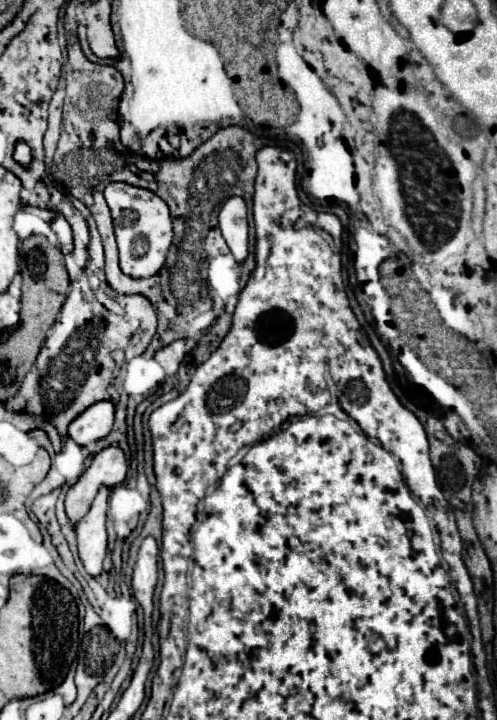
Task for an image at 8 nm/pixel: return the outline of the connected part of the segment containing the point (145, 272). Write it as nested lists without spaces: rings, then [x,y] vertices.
[[[110,183],[104,189],[106,203],[112,213],[118,251],[120,251],[120,267],[130,277],[150,277],[156,275],[168,255],[168,249],[172,245],[172,217],[170,209],[164,199],[160,199],[156,193],[134,187],[130,183]]]

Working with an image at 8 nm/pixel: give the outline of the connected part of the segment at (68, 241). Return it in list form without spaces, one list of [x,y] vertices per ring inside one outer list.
[[[54,217],[52,221],[50,221],[50,229],[52,229],[52,233],[56,235],[56,239],[58,239],[58,243],[60,243],[60,247],[62,247],[62,253],[64,255],[72,255],[72,249],[74,249],[74,239],[72,239],[72,229],[70,229],[70,225],[66,223],[66,219],[62,219],[62,217]]]

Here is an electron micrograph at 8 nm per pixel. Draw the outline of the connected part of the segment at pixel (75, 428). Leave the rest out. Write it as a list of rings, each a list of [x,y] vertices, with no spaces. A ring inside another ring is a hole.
[[[110,401],[92,403],[86,411],[82,411],[82,415],[72,419],[72,423],[68,425],[68,435],[78,445],[88,445],[106,437],[114,423],[114,411],[116,407]]]

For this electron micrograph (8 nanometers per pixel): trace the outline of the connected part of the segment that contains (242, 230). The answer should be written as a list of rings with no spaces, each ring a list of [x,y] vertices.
[[[230,197],[222,205],[218,225],[232,255],[238,261],[242,261],[248,255],[248,221],[246,221],[246,203],[242,197]]]

